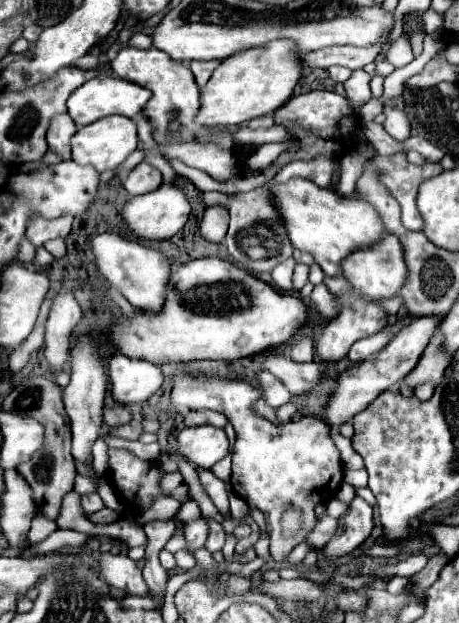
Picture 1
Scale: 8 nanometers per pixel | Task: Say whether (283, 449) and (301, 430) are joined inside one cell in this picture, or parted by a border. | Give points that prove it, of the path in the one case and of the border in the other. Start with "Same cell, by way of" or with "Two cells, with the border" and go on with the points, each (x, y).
Same cell, by way of (292, 440)

